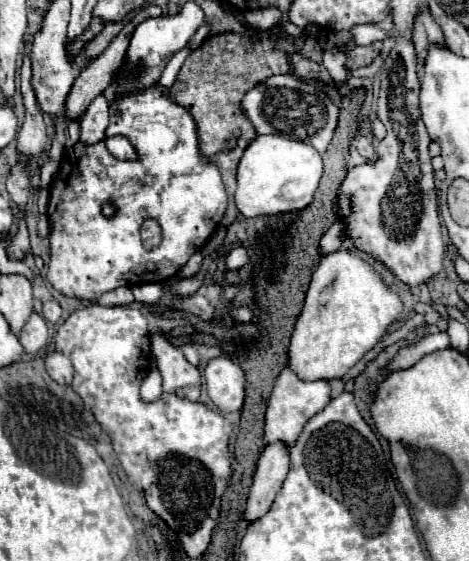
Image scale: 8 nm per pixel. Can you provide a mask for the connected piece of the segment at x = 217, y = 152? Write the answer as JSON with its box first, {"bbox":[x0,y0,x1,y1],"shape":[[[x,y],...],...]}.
{"bbox":[169,33,323,225],"shape":[[[237,33],[213,35],[205,39],[203,45],[187,57],[173,87],[169,89],[169,99],[185,107],[197,125],[199,151],[203,159],[209,163],[215,163],[221,171],[221,177],[229,195],[229,207],[223,217],[223,225],[231,225],[237,217],[237,207],[233,203],[235,171],[237,171],[237,163],[243,151],[247,149],[251,139],[257,137],[255,129],[251,127],[251,121],[241,111],[241,99],[251,87],[255,87],[263,79],[271,75],[287,73],[287,53],[295,53],[295,51],[299,51],[311,61],[321,63],[323,49],[319,47],[315,39],[307,39],[303,47],[295,47],[291,41],[285,41],[285,39],[253,41]]]}

